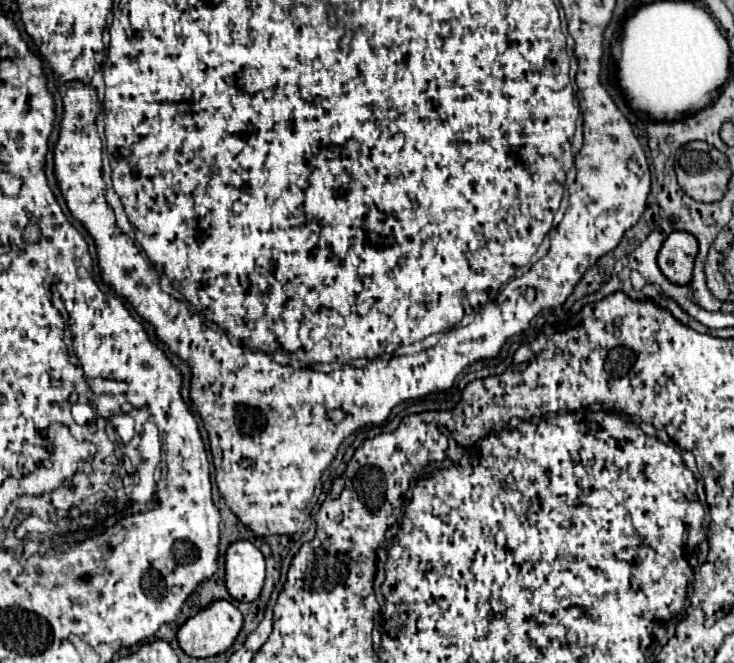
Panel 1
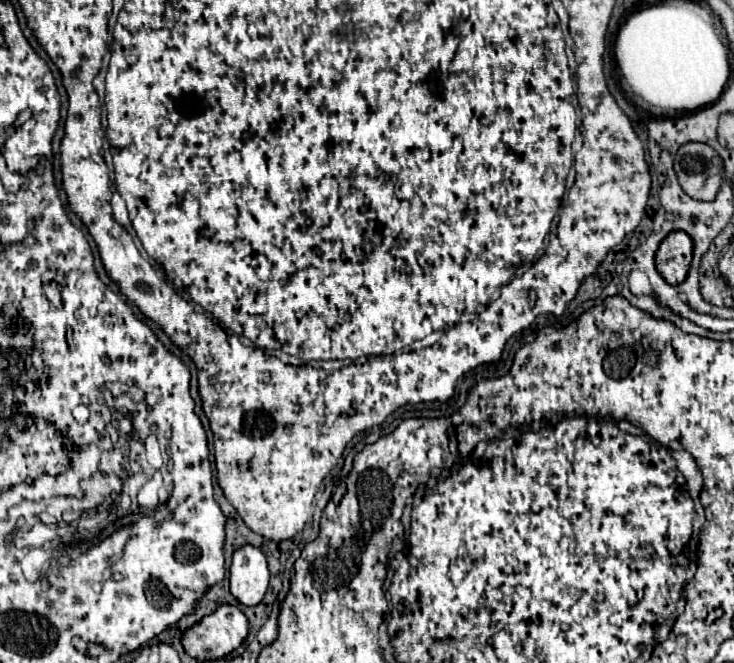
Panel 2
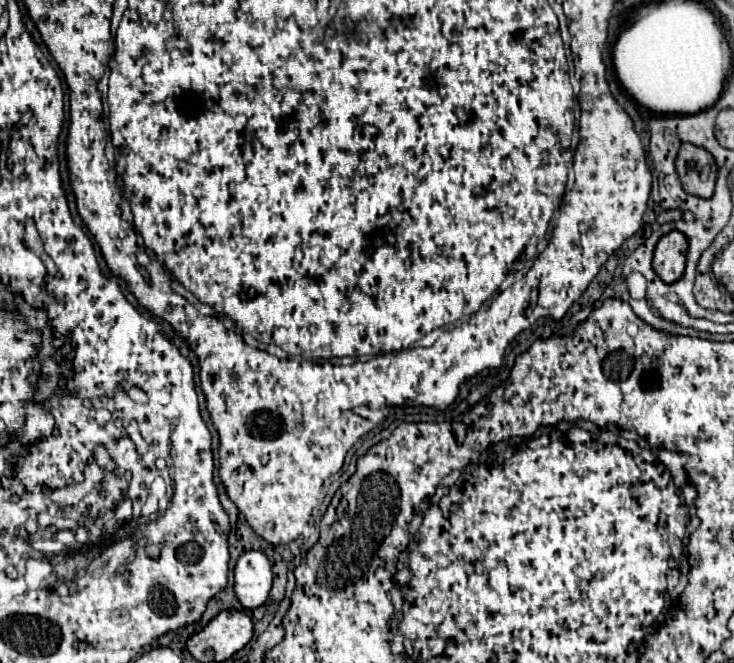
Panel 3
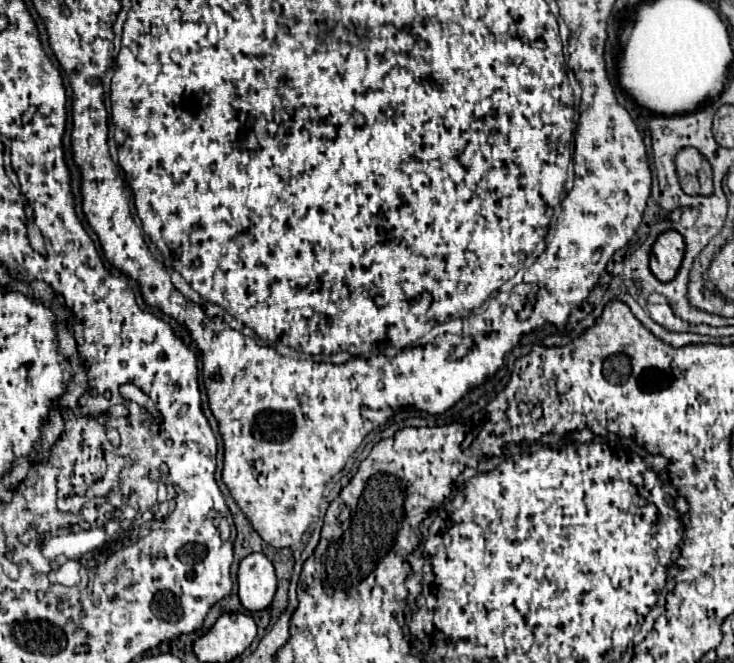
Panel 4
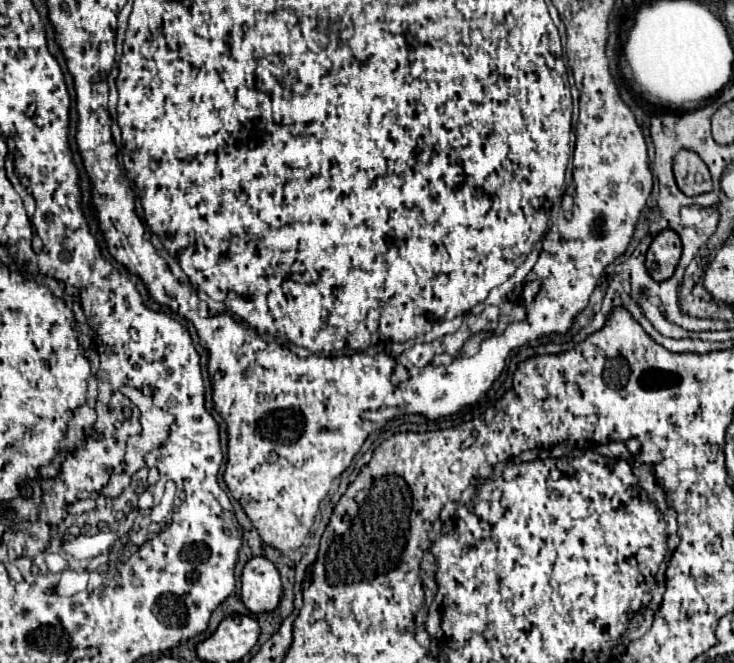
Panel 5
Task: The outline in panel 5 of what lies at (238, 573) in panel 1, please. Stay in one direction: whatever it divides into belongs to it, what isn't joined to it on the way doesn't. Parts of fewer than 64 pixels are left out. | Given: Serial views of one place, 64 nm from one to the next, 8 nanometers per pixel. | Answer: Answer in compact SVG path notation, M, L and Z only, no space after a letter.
M264 556L250 558L242 568L242 602L244 606L258 614L258 612L270 612L280 604L282 596L282 582L280 574L274 568L274 564Z

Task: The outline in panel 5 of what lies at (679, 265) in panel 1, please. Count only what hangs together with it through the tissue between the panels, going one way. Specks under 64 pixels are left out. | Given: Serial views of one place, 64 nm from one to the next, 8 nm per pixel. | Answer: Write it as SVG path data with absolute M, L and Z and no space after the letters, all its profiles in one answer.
M662 230L650 244L648 254L650 254L652 262L658 264L658 268L650 276L654 280L668 280L674 274L676 264L682 254L680 236L674 230Z

